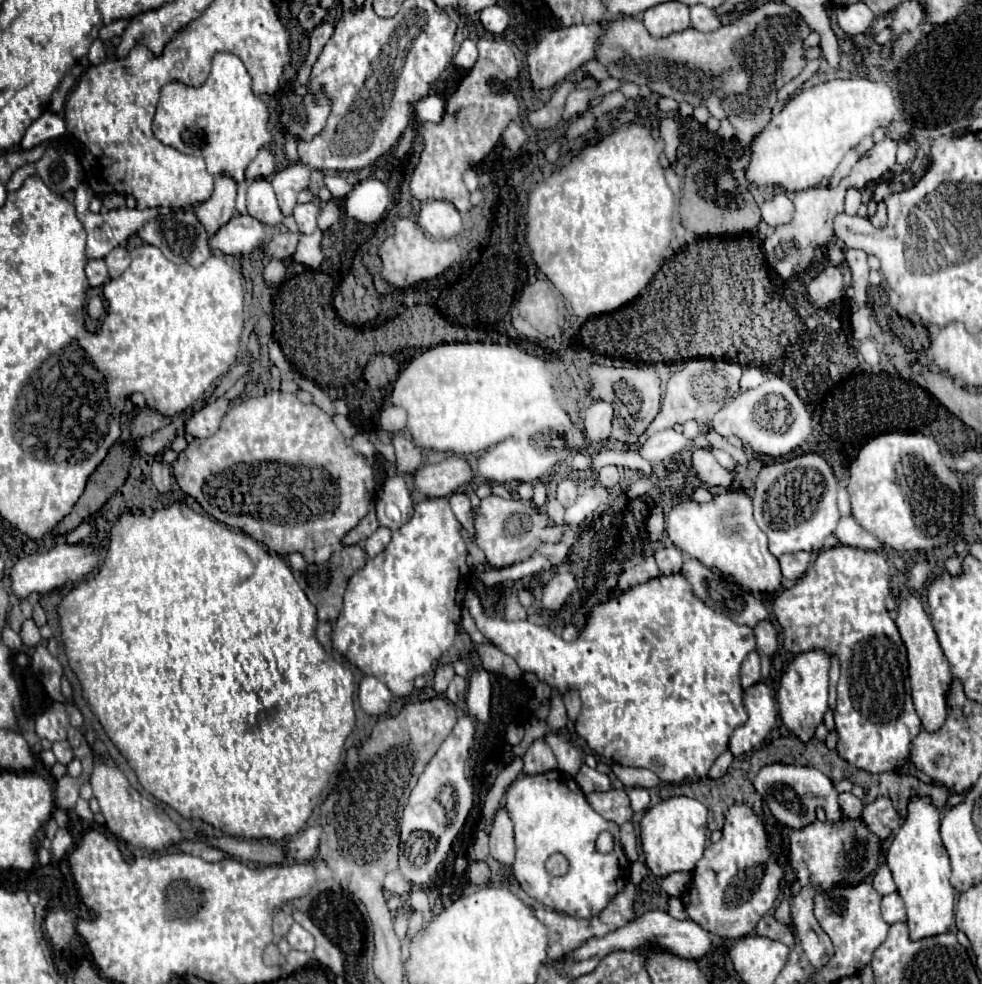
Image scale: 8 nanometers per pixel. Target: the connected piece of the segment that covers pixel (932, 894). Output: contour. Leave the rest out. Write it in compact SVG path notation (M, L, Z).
M914 798L908 804L908 818L904 826L898 830L898 834L892 840L890 850L886 852L886 864L890 866L894 874L894 882L898 886L898 894L902 896L906 904L906 924L910 928L910 940L922 940L930 936L938 936L948 932L950 924L954 922L954 906L956 904L954 888L950 884L950 860L948 852L944 850L944 844L940 840L940 820L942 812L936 810L936 806L930 802L930 798Z

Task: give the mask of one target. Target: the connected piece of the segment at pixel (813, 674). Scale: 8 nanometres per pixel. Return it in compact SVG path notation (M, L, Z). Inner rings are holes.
M810 650L798 654L782 674L776 696L780 718L782 724L788 728L788 732L792 732L804 744L808 744L814 738L814 732L822 724L824 714L828 710L828 672L830 672L830 658L820 650Z

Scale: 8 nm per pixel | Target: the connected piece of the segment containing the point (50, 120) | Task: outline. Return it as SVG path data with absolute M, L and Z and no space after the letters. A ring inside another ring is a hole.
M46 110L24 134L22 138L22 148L34 148L40 146L46 140L56 140L56 138L64 138L66 136L66 126L60 114L54 114L50 110Z

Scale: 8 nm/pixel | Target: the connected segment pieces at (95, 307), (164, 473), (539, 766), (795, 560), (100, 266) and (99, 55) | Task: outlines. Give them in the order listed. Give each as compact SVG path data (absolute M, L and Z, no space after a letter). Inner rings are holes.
M92 296L92 298L88 300L88 316L90 316L92 320L98 320L98 318L102 316L102 312L104 312L102 300L100 300L98 296Z
M154 462L152 464L152 482L154 482L154 486L156 486L156 490L160 492L160 494L168 494L170 492L170 468L168 468L168 464L164 464L164 462Z
M544 738L534 740L524 754L524 774L540 774L540 772L556 770L556 768L558 764L548 742Z
M808 552L782 554L782 556L778 558L780 568L782 568L782 576L784 576L786 580L796 582L796 580L806 572L806 568L810 566L810 560L812 560L812 556L810 556Z
M90 260L86 264L86 278L92 288L98 288L104 282L108 282L108 270L106 270L104 260Z
M96 40L92 46L90 46L90 54L88 54L88 60L92 66L96 64L102 64L106 60L106 52L104 52L104 46L100 40Z

